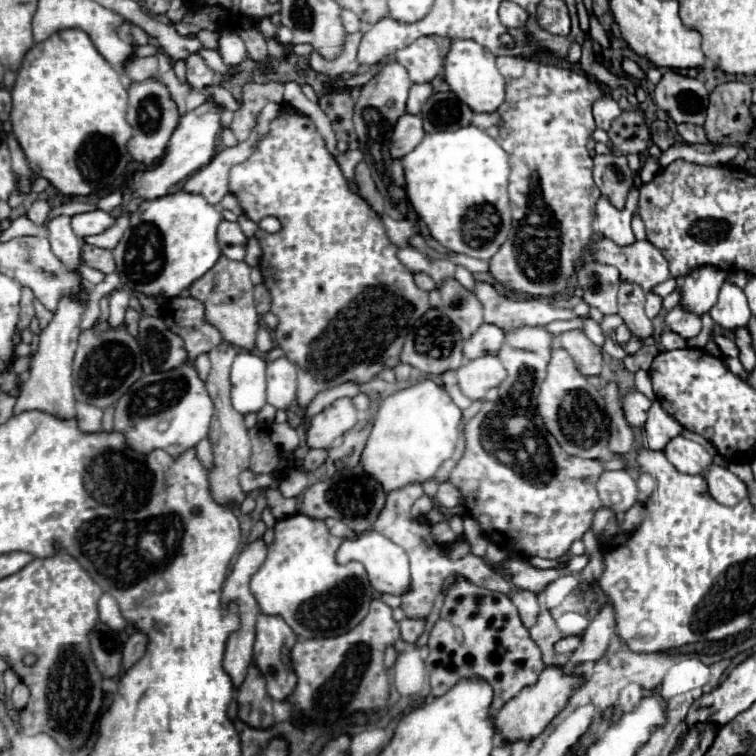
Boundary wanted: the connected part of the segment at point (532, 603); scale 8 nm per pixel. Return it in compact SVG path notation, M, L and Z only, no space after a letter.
M524 590L522 594L514 596L514 604L516 604L518 612L520 612L520 618L522 618L524 626L526 626L526 628L532 628L532 626L536 624L536 620L538 620L538 612L540 612L536 594Z

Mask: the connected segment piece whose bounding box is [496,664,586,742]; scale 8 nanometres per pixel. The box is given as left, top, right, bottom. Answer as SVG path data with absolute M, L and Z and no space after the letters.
M550 664L546 666L540 676L538 682L532 686L526 686L520 694L516 694L510 702L506 702L506 706L502 706L502 710L496 716L498 722L498 730L502 730L502 734L510 734L510 738L516 740L530 740L536 738L550 722L554 716L558 716L566 704L570 702L572 694L586 682L586 678L582 674L576 672L564 672L562 666Z

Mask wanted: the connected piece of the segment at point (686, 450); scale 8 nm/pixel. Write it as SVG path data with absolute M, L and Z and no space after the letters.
M684 436L672 438L666 444L664 454L684 474L700 474L706 470L706 466L714 464L714 454L710 454L702 444Z

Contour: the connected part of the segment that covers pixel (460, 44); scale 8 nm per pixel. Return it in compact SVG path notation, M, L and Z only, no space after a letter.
M452 40L444 60L444 80L474 112L494 112L504 102L504 78L496 68L496 56L472 40Z

